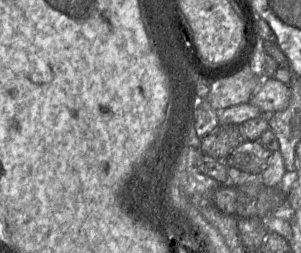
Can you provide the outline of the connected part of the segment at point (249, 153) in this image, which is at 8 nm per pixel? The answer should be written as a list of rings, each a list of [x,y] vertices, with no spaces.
[[[245,140],[224,161],[230,167],[261,175],[267,167],[270,155],[271,151],[264,148],[258,141]]]

